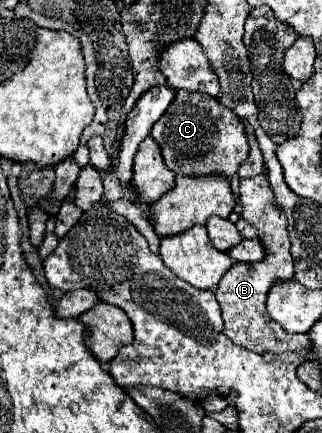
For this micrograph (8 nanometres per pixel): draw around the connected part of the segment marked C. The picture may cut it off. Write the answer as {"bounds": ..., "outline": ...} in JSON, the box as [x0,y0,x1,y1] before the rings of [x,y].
{"bounds":[150,90,248,178],"outline":[[[178,90],[172,106],[162,114],[162,118],[154,124],[150,136],[156,140],[156,144],[162,150],[164,164],[176,174],[176,176],[224,176],[232,178],[240,164],[248,158],[248,140],[244,132],[244,124],[236,120],[236,114],[228,108],[224,108],[216,98],[198,94],[198,92],[184,92]]]}

